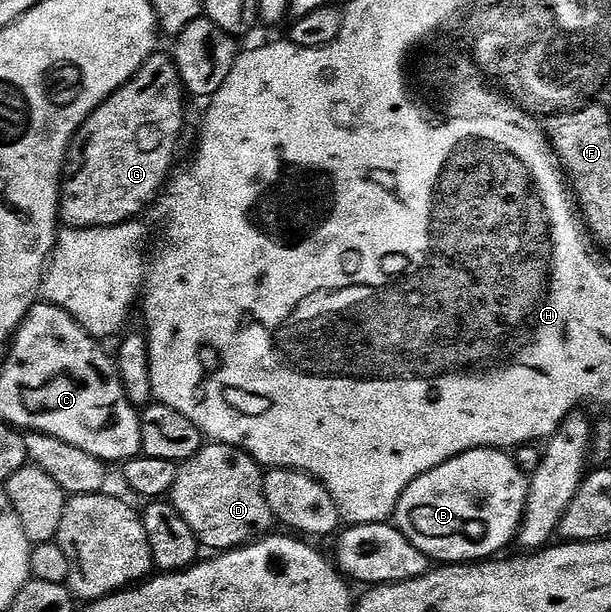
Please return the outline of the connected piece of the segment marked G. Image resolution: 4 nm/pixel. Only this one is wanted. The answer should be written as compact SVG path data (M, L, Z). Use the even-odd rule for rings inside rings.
M154 54L140 70L124 86L119 90L115 90L115 94L111 94L103 103L97 107L93 113L87 118L87 122L77 132L75 141L75 160L77 156L77 177L74 180L66 179L61 189L62 205L69 204L93 204L97 200L97 220L96 227L106 228L107 226L115 226L116 224L126 224L128 220L136 220L142 214L141 211L152 202L153 199L162 195L163 189L166 187L167 181L170 179L171 173L174 171L173 163L177 160L177 147L181 144L181 131L185 128L185 100L187 101L187 93L185 85L181 83L181 75L174 64L172 55Z

